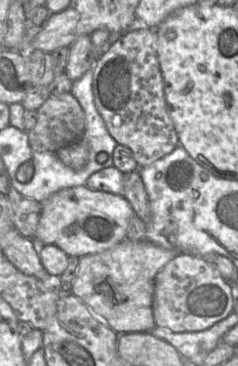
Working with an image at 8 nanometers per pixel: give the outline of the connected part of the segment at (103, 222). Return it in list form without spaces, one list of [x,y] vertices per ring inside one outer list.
[[[85,185],[61,189],[40,203],[41,214],[32,239],[35,248],[55,245],[68,256],[78,258],[102,252],[127,239],[128,223],[135,213],[123,195],[92,190]]]

